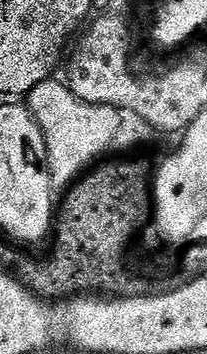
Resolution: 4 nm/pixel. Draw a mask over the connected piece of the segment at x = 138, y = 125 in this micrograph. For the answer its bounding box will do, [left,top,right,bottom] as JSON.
[25,81,152,191]

